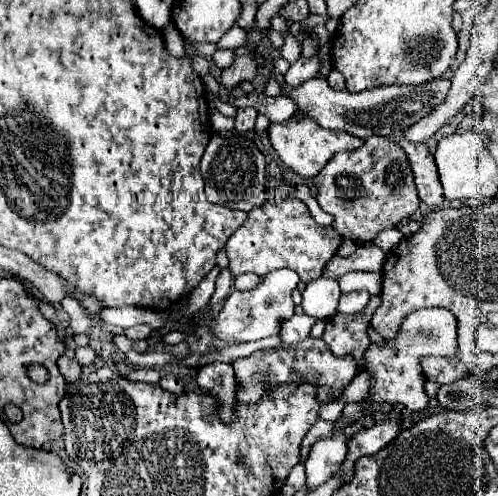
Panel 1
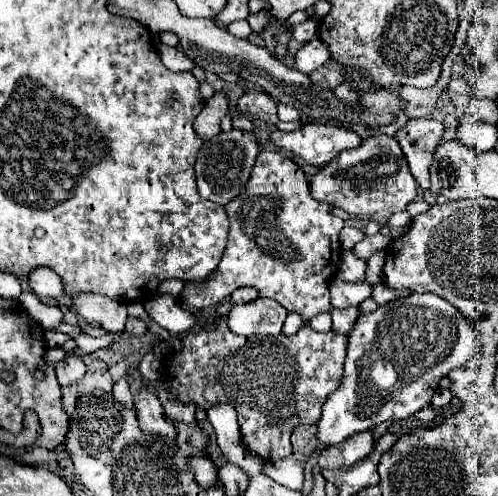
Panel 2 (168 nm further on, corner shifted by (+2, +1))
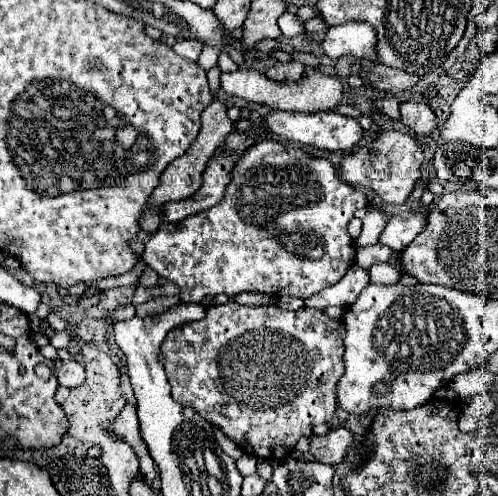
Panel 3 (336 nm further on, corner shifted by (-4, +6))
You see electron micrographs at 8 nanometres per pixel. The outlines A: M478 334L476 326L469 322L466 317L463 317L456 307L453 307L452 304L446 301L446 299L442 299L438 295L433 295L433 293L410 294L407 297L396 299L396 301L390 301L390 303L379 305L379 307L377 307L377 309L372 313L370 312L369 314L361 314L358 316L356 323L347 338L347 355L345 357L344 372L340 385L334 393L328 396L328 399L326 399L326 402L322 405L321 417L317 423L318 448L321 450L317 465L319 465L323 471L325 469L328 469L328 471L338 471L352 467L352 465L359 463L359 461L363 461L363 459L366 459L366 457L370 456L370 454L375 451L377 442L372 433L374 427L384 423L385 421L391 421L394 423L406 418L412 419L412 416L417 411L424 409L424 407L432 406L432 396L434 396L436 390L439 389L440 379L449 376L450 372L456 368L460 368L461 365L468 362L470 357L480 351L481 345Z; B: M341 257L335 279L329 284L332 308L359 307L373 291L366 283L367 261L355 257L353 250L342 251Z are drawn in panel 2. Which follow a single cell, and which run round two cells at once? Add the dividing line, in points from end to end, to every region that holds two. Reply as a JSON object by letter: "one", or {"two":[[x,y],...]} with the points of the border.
{"A":{"two":[[371,430],[366,429],[355,432],[337,444],[328,446],[321,452]]},"B":{"two":[[335,278],[337,277],[347,282],[365,283]]}}

